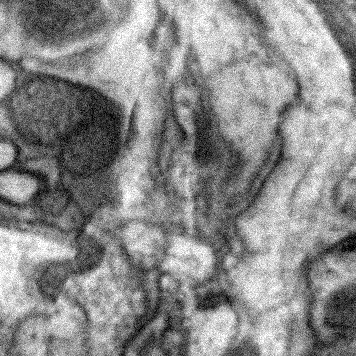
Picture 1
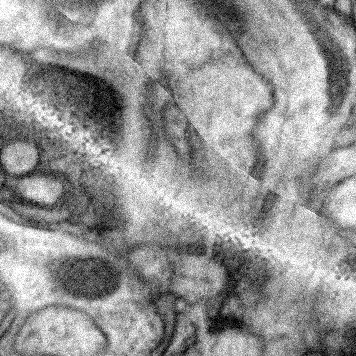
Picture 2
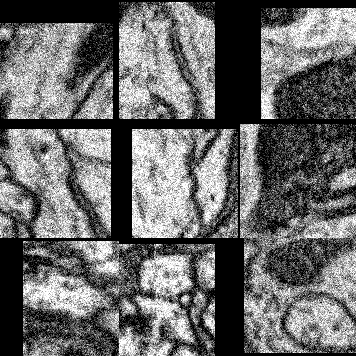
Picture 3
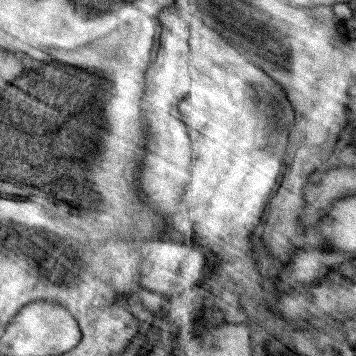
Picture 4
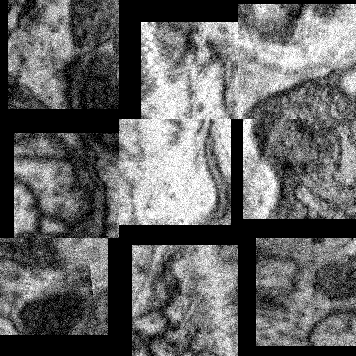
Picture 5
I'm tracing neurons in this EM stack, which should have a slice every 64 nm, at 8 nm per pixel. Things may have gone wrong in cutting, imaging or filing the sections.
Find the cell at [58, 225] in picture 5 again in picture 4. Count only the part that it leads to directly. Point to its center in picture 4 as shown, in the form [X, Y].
[314, 237]

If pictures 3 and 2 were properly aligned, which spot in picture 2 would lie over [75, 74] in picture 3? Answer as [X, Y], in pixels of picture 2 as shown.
[255, 37]

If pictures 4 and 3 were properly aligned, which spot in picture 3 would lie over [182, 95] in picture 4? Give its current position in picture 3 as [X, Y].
[159, 98]

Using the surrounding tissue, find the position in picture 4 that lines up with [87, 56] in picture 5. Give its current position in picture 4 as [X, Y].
[275, 81]

